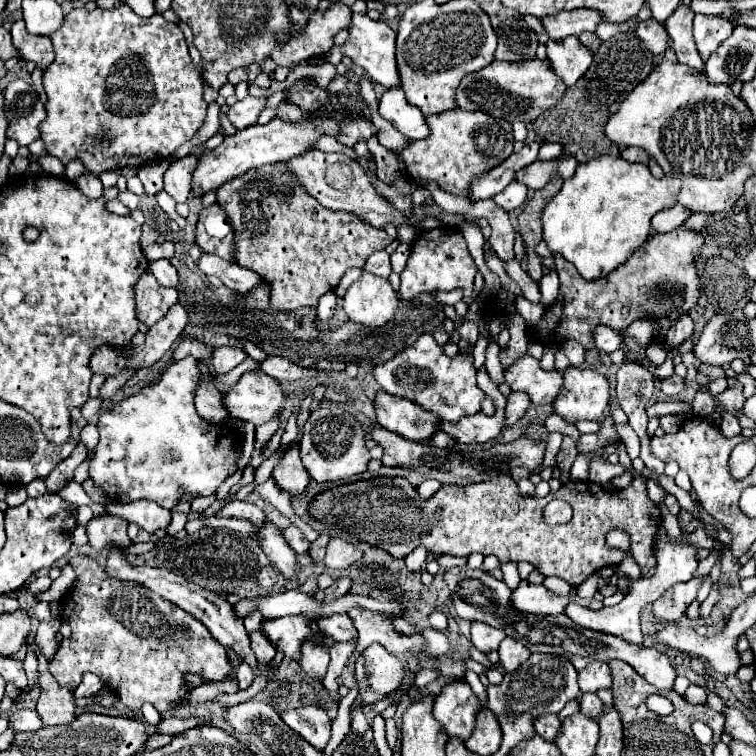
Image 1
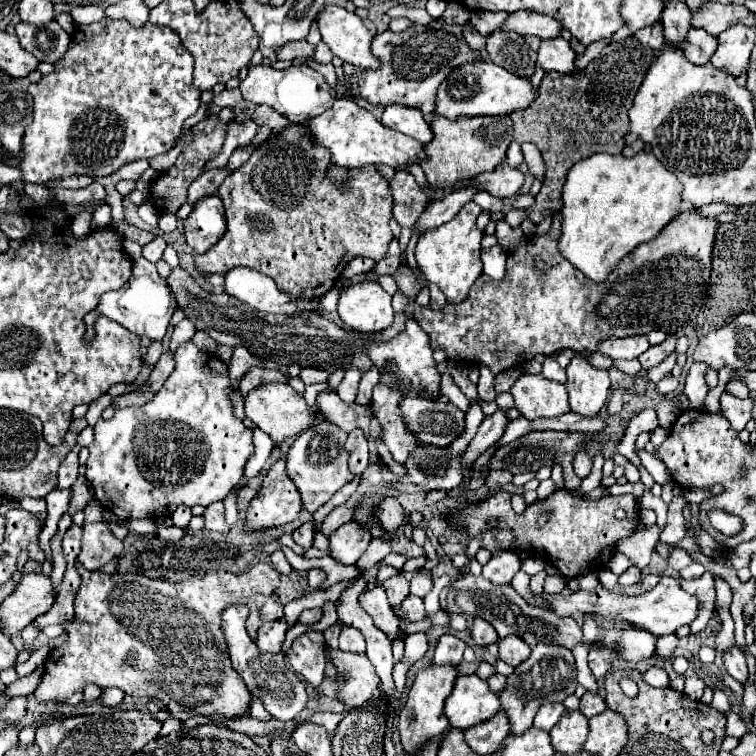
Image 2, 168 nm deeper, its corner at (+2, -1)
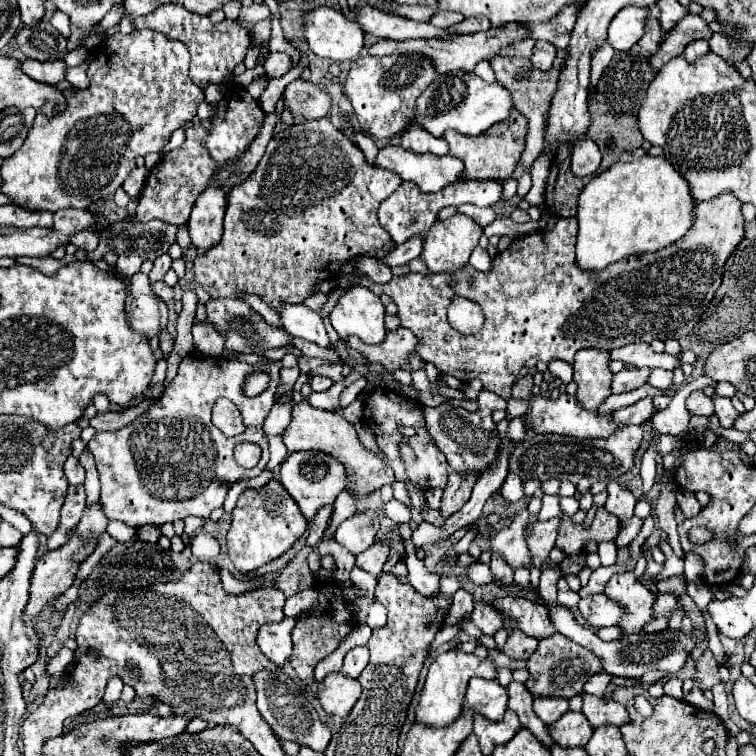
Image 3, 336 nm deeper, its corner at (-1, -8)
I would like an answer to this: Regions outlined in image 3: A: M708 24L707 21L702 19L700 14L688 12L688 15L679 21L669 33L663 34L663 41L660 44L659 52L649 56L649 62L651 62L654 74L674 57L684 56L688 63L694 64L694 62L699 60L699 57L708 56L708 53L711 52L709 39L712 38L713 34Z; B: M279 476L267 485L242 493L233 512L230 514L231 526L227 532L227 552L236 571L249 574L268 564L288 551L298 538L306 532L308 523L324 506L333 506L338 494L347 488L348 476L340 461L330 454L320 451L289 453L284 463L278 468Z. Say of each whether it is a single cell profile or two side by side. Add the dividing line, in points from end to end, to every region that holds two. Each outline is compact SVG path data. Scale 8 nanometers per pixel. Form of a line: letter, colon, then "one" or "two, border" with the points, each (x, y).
A: two, border (708, 40), (692, 40), (683, 49), (683, 55)
B: two, border (275, 479), (284, 487), (301, 513), (309, 521)

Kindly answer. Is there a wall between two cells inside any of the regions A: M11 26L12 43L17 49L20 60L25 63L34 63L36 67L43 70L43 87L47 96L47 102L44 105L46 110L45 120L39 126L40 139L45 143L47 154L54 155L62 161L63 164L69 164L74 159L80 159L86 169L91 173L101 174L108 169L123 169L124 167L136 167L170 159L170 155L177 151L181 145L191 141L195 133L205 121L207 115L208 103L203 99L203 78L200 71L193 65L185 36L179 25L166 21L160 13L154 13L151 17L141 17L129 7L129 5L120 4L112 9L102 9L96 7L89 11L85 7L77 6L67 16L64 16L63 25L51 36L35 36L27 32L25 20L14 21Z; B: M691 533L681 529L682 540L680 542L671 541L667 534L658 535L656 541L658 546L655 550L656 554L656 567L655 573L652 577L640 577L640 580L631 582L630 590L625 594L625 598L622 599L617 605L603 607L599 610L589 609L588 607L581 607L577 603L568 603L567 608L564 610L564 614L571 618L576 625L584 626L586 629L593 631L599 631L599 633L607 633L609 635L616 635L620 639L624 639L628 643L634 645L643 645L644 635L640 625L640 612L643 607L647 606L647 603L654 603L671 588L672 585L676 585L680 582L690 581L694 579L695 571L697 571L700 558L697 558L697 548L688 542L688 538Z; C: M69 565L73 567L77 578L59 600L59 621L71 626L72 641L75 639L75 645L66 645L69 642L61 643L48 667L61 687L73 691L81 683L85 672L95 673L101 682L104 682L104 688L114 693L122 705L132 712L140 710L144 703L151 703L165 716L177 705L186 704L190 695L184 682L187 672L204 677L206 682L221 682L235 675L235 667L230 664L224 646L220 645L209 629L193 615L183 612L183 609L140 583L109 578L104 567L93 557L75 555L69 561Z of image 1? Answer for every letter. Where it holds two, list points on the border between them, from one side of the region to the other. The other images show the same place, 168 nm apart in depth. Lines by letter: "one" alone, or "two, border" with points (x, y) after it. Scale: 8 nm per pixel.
A: two, border (50, 36), (53, 60), (43, 71)
B: one
C: one

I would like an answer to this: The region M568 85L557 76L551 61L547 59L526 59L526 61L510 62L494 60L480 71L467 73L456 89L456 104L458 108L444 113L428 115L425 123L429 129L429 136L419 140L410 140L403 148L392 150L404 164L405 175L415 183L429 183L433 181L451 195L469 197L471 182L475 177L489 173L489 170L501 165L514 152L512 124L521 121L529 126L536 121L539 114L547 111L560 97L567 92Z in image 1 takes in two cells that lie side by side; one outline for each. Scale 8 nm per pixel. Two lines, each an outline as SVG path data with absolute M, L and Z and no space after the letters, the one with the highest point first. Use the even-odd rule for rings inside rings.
M526 59L510 62L494 60L480 71L467 73L456 89L456 104L464 111L482 111L513 124L521 121L529 126L539 114L547 111L567 92L568 85L557 76L551 61L547 59Z
M450 109L428 115L425 123L429 129L428 137L410 140L403 148L391 152L403 162L405 175L409 179L415 183L433 181L439 185L439 189L457 197L469 197L473 179L489 173L514 152L512 124L482 111Z

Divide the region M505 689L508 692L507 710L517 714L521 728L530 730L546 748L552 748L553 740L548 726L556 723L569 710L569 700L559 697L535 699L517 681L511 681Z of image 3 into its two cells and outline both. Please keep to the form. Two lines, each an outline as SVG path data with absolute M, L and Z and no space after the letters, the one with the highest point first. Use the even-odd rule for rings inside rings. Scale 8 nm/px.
M511 681L505 689L508 692L507 710L512 710L517 714L521 728L530 730L546 748L552 748L552 736L548 731L548 726L544 725L534 711L533 701L535 698L532 694L522 683L517 681Z
M559 697L535 699L533 708L544 725L549 726L556 723L569 710L569 700L563 700Z

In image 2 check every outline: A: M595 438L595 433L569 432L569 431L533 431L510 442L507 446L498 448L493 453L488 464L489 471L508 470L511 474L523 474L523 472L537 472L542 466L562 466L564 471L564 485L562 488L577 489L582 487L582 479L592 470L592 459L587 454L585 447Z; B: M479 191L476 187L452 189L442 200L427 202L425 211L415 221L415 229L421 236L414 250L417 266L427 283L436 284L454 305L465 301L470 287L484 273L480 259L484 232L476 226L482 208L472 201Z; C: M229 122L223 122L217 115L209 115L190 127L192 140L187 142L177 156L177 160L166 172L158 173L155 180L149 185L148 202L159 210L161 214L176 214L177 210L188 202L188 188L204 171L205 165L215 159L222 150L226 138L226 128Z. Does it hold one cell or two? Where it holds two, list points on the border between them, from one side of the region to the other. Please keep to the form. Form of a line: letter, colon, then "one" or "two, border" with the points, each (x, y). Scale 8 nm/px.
A: two, border (584, 449), (582, 448), (575, 455), (572, 465), (573, 471), (581, 479)
B: two, border (471, 201), (468, 201), (448, 221), (428, 229), (421, 236)
C: one

